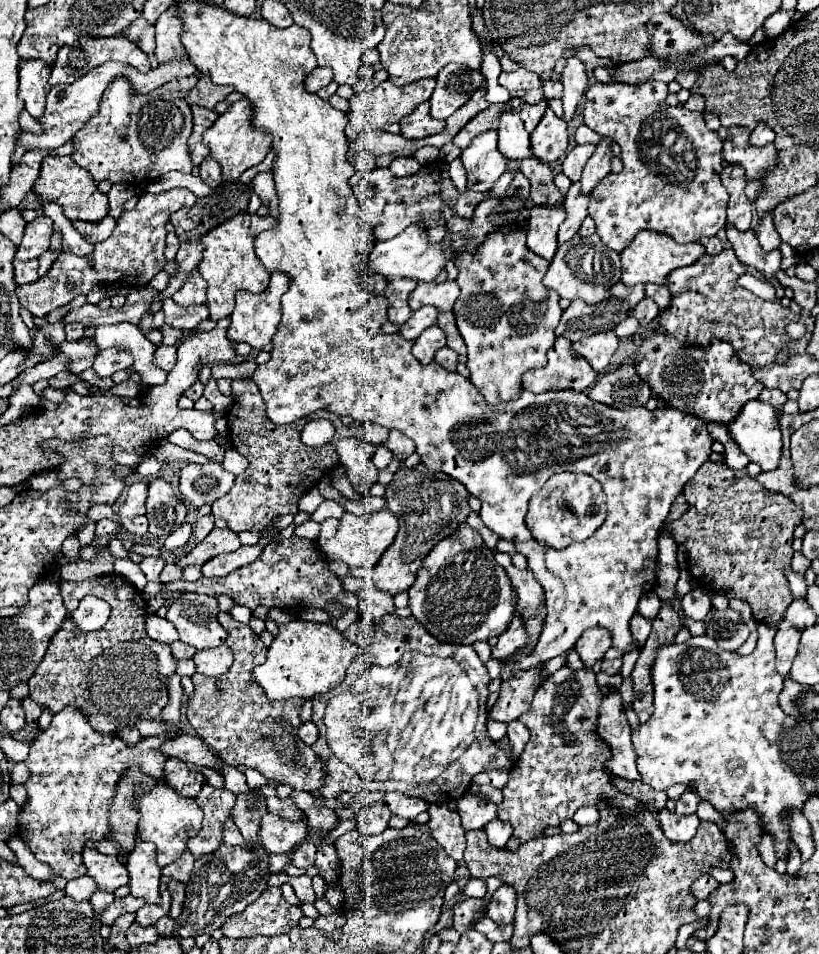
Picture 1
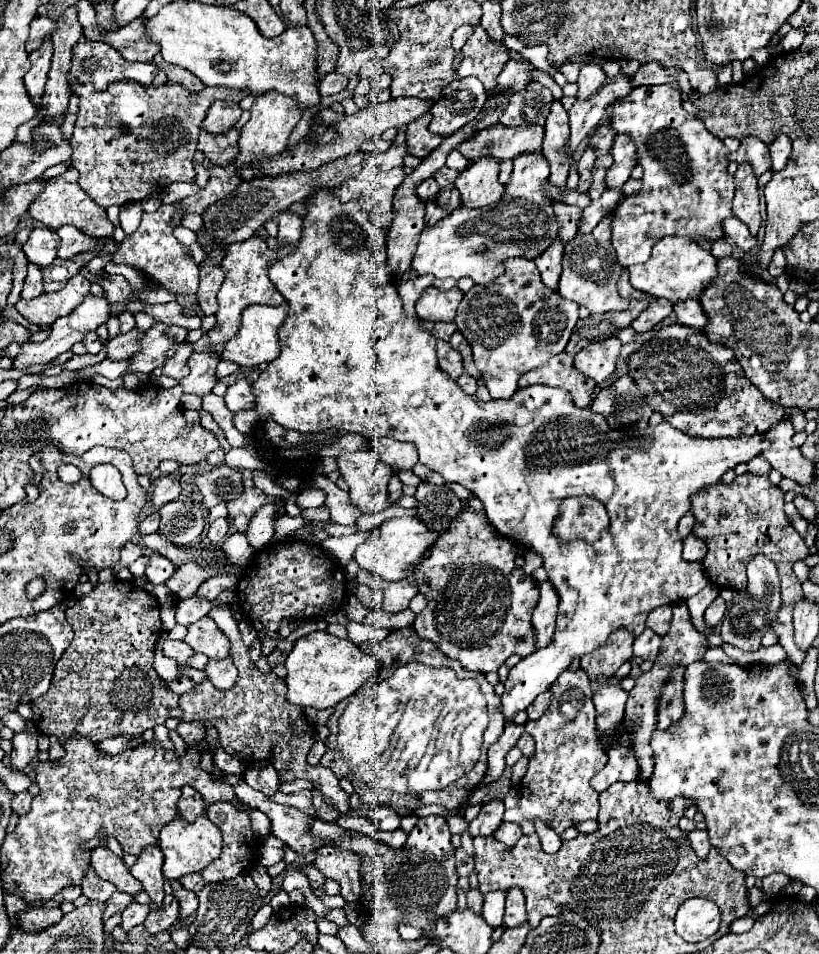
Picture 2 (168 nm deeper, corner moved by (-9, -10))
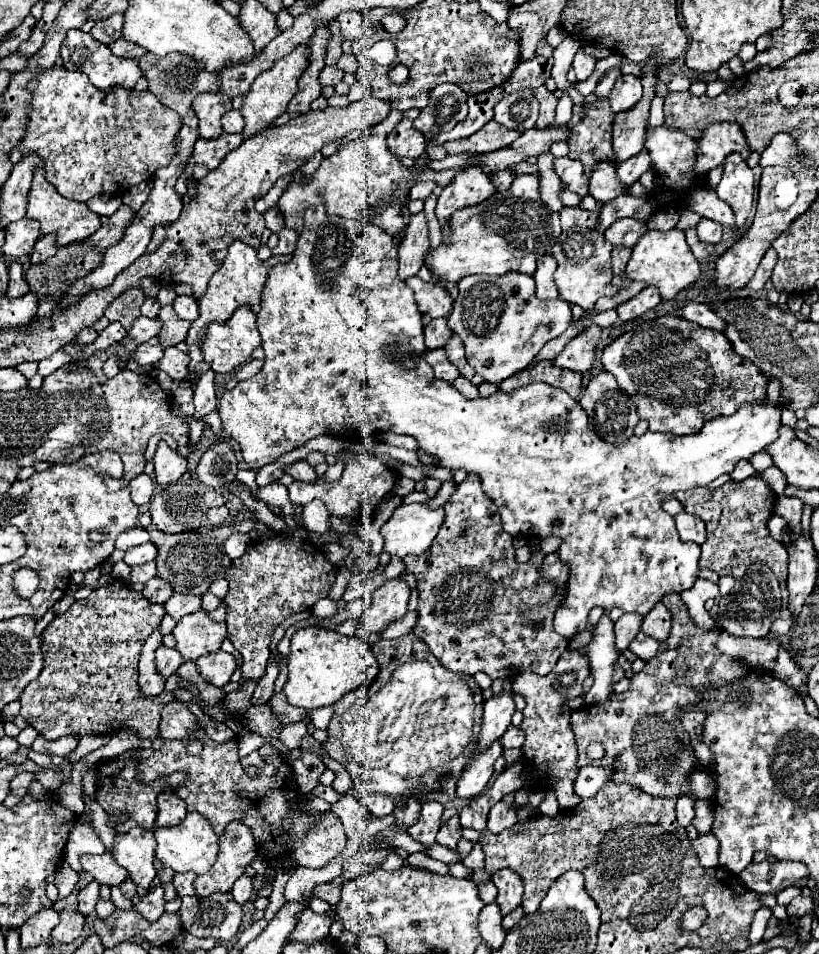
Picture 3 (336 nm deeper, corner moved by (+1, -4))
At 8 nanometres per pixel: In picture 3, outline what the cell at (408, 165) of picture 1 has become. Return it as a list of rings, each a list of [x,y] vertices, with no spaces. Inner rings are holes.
[[[426,181],[426,183],[418,183],[418,185],[414,185],[412,189],[410,189],[410,199],[426,199],[430,193],[432,193],[432,189],[434,189],[436,185],[432,183],[432,181]]]

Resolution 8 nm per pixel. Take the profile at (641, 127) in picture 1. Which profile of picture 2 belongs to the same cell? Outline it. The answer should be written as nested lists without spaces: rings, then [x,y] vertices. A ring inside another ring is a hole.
[[[640,85],[628,99],[618,99],[612,105],[610,127],[616,133],[626,133],[632,137],[638,153],[638,165],[644,169],[642,191],[630,197],[624,197],[612,211],[612,245],[618,255],[618,263],[622,267],[630,267],[636,263],[644,263],[650,257],[652,247],[664,235],[688,237],[692,241],[704,239],[714,243],[724,237],[722,223],[732,215],[732,195],[734,195],[734,179],[728,175],[726,163],[726,145],[712,135],[702,119],[686,113],[682,109],[682,93],[674,91],[668,85]]]

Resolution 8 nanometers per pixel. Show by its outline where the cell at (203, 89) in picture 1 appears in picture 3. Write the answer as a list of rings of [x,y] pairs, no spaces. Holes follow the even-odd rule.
[[[204,93],[194,99],[194,111],[200,119],[200,137],[214,139],[222,135],[222,115],[232,109],[232,101],[222,93]]]

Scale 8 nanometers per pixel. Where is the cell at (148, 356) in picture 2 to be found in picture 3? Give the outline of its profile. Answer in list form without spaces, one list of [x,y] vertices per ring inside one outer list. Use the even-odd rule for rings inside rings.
[[[172,305],[162,307],[158,319],[164,323],[162,333],[160,333],[160,341],[162,341],[162,345],[170,347],[170,345],[178,345],[180,341],[186,339],[190,323],[184,321],[184,319],[180,319],[180,317],[176,315],[176,311],[174,311]]]

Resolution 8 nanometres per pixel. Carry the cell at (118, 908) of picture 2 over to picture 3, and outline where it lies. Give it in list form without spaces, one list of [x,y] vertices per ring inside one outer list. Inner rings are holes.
[[[92,881],[90,885],[86,885],[86,887],[78,893],[78,911],[80,911],[82,915],[94,913],[94,905],[96,905],[96,901],[98,901],[98,897],[100,897],[98,889],[100,889],[100,883],[98,883],[98,881]]]

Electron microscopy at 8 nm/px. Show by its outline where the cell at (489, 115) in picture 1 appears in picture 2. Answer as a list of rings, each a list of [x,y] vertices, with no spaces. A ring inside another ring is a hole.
[[[496,123],[478,133],[480,135],[474,135],[458,147],[458,151],[470,161],[476,161],[486,155],[492,155],[496,159],[514,159],[524,151],[540,151],[544,139],[542,125],[522,129]]]

